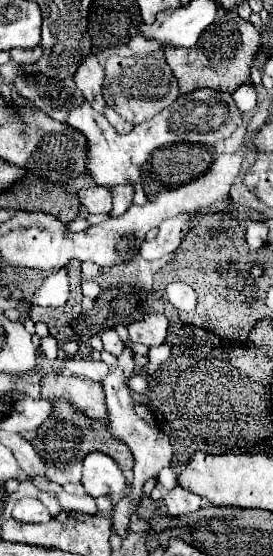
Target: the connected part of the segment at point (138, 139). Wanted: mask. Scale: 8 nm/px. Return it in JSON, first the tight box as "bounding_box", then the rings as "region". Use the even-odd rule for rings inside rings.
{"bounding_box":[66,88,242,204],"region":[[[204,88],[204,90],[180,94],[172,106],[156,114],[152,120],[134,126],[130,134],[118,134],[114,126],[102,114],[98,114],[88,102],[74,108],[68,114],[66,124],[86,136],[88,176],[96,184],[104,184],[104,186],[130,184],[134,186],[136,192],[134,204],[146,204],[146,194],[142,190],[142,180],[140,180],[140,166],[156,148],[174,142],[200,142],[210,146],[222,138],[228,138],[242,124],[242,112],[238,112],[238,106],[230,94]]]}

